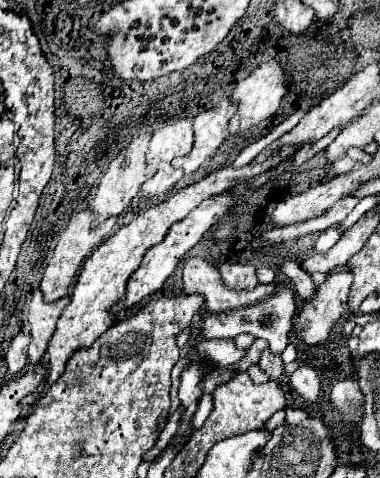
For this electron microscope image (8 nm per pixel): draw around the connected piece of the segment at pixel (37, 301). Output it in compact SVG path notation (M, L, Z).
M36 290L32 294L28 315L30 334L32 334L32 342L30 342L30 350L28 350L28 362L32 366L38 364L38 360L42 360L42 356L46 354L48 342L50 342L52 332L56 328L56 320L60 318L58 314L66 306L66 300L70 300L70 298L64 296L64 298L56 300L56 302L52 302L52 304L46 304L42 300L40 290Z

